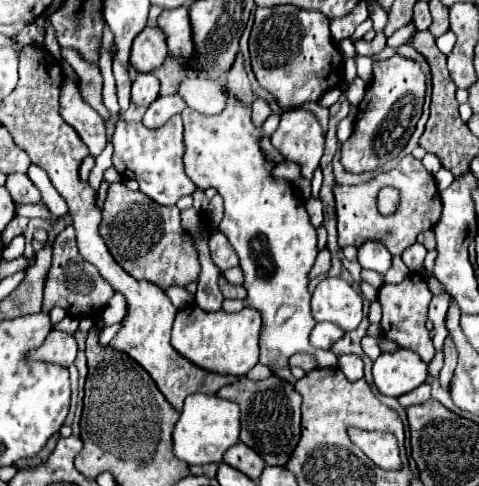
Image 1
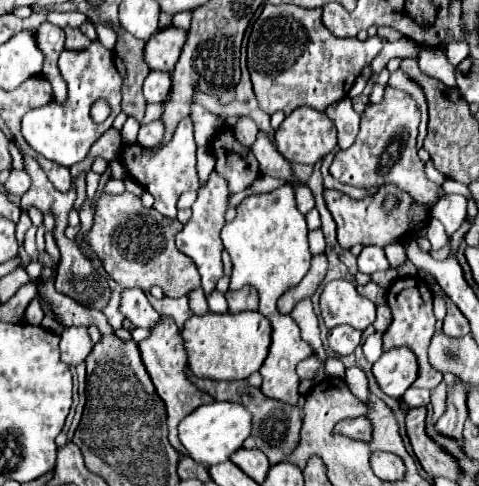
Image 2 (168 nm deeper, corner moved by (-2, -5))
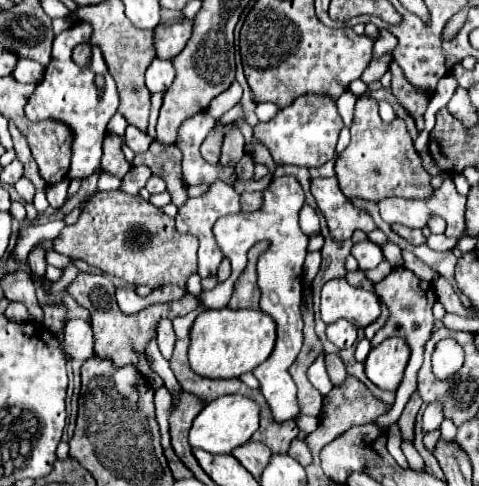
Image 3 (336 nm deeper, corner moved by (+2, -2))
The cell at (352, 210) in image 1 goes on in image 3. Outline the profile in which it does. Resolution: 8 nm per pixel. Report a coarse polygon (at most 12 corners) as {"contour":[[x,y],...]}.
{"contour":[[336,177],[312,179],[310,191],[334,241],[376,229],[344,197]]}

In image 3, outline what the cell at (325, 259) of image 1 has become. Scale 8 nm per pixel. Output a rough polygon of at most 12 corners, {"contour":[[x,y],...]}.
{"contour":[[324,355],[312,363],[308,377],[322,395],[332,389]]}

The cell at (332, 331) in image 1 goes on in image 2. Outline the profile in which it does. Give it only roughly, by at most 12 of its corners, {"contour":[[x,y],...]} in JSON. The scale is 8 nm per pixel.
{"contour":[[336,326],[328,332],[328,346],[340,356],[360,344],[360,330]]}

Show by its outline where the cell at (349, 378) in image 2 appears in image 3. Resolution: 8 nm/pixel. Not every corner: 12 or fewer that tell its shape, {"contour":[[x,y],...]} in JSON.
{"contour":[[398,424],[385,431],[386,447],[390,455],[403,469],[408,469],[402,451]]}

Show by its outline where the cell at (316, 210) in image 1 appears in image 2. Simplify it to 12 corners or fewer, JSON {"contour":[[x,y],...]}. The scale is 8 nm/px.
{"contour":[[318,230],[308,232],[310,252],[324,250],[324,234]]}

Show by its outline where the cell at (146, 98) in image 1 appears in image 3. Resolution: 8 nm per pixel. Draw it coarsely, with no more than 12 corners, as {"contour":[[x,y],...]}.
{"contour":[[154,59],[146,71],[152,93],[166,91],[174,81],[172,61]]}

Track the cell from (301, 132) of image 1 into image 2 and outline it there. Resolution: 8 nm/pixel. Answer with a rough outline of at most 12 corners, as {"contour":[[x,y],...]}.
{"contour":[[296,108],[274,134],[278,152],[314,166],[336,146],[324,112]]}

